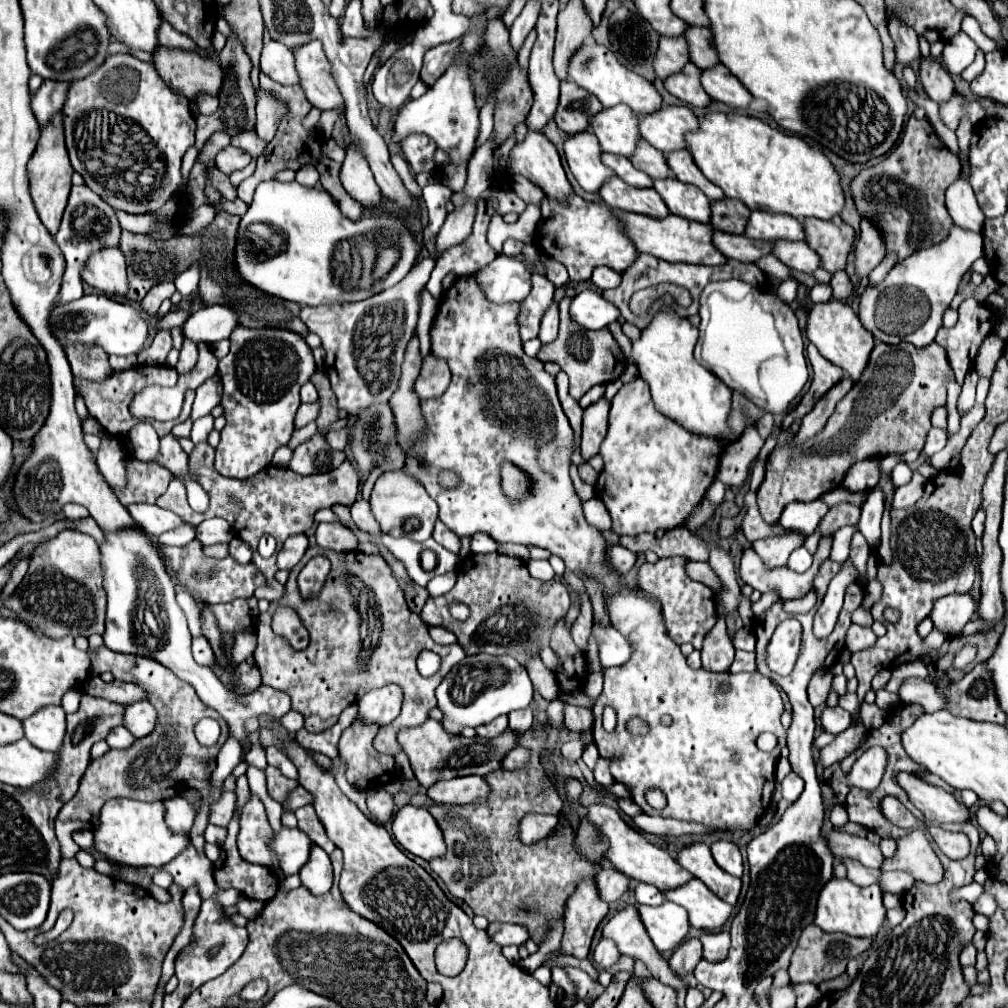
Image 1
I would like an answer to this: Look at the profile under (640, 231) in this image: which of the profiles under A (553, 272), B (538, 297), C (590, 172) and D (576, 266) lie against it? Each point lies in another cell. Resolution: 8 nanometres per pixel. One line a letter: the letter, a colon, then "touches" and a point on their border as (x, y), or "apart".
A: apart
B: apart
C: apart
D: touches (625, 232)

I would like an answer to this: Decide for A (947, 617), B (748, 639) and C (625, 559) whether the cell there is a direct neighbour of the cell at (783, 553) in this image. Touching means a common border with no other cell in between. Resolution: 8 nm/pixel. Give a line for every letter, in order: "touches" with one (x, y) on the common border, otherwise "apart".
A: apart
B: apart
C: apart

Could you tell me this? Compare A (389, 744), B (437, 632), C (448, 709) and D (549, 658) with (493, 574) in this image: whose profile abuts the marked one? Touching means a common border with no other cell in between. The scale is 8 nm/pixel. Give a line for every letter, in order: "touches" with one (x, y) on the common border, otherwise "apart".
A: touches (423, 620)
B: touches (446, 629)
C: touches (499, 654)
D: touches (541, 648)

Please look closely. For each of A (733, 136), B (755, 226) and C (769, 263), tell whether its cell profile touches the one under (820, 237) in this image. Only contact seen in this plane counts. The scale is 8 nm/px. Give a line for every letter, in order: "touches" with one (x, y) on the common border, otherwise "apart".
A: touches (820, 218)
B: touches (804, 230)
C: apart

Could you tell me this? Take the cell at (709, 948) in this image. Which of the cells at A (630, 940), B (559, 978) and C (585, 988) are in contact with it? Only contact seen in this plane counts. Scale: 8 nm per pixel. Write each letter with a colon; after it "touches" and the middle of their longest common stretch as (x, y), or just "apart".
A: apart
B: apart
C: apart

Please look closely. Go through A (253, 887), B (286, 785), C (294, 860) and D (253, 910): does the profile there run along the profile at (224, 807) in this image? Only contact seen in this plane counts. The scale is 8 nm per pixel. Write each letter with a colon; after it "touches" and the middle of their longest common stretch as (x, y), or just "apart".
A: touches (233, 811)
B: apart
C: apart
D: apart

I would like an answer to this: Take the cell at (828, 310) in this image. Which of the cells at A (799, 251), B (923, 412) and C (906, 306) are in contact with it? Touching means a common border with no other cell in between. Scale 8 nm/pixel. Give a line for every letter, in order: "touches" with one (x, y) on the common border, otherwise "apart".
A: apart
B: touches (867, 363)
C: touches (866, 328)

